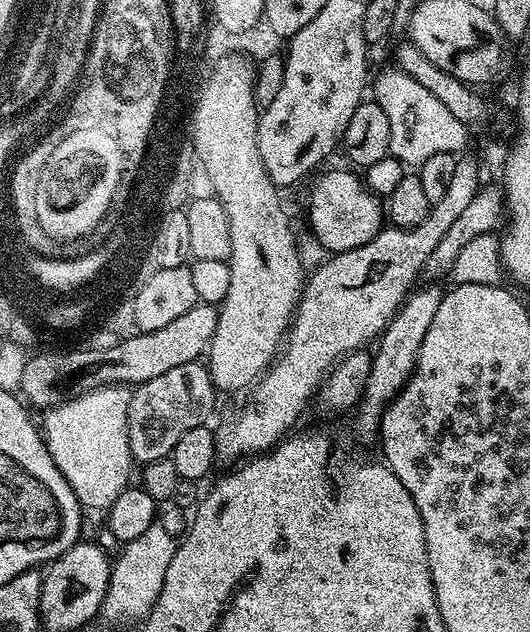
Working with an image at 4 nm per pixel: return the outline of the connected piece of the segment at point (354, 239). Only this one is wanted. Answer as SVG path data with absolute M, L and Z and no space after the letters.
M347 169L320 172L315 190L307 197L307 221L311 224L311 233L331 255L365 247L369 239L376 237L385 228L384 202L367 188L366 180L360 174L358 177L350 173L355 171Z

